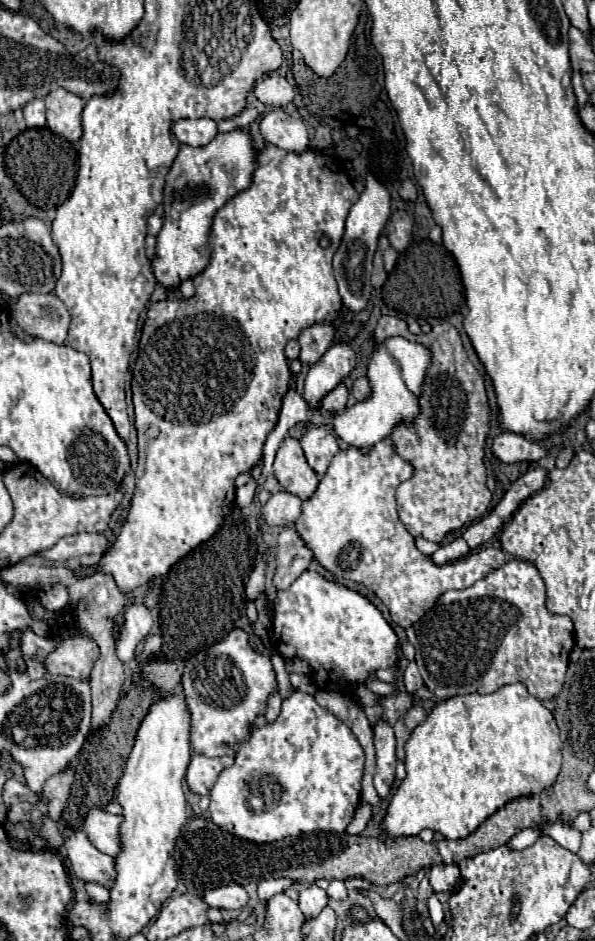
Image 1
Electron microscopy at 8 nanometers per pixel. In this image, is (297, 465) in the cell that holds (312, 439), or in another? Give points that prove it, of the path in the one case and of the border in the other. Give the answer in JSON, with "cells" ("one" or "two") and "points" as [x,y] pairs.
{"cells":"two","points":[[300,440],[301,448],[309,466],[320,477]]}

